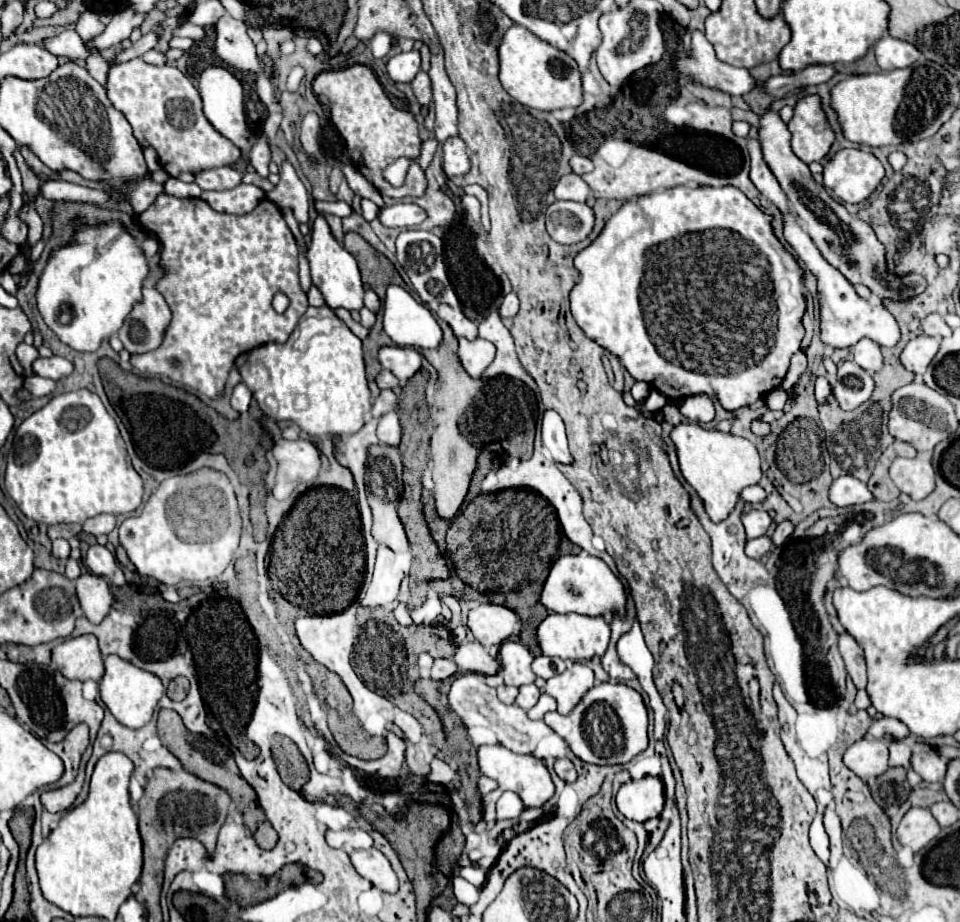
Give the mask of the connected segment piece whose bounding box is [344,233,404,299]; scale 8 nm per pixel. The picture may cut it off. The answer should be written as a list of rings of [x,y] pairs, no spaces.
[[[346,233],[344,235],[344,247],[358,261],[358,267],[360,267],[360,273],[362,273],[362,281],[380,299],[384,299],[386,289],[390,285],[394,285],[394,283],[396,285],[404,285],[404,281],[398,275],[398,271],[394,269],[394,265],[382,253],[378,253],[374,247],[370,247],[370,243],[366,243],[358,233]]]

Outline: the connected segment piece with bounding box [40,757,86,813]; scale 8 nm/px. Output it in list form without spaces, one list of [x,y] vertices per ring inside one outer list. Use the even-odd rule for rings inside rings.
[[[84,757],[84,763],[82,763],[82,767],[80,767],[80,773],[78,773],[76,781],[72,781],[72,783],[66,785],[66,787],[54,789],[54,791],[44,791],[44,793],[40,795],[40,801],[42,801],[42,805],[44,805],[46,811],[50,811],[50,813],[60,813],[60,811],[68,809],[68,807],[74,803],[76,795],[78,795],[80,789],[82,789],[82,783],[84,783],[84,767],[86,767],[86,757]]]

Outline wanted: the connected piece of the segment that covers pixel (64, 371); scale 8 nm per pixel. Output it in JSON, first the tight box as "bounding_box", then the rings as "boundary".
{"bounding_box":[32,357,72,379],"boundary":[[[38,357],[34,363],[32,363],[32,371],[40,377],[48,377],[48,379],[62,379],[62,377],[68,377],[72,373],[72,363],[64,357],[50,357],[50,359],[42,359]]]}

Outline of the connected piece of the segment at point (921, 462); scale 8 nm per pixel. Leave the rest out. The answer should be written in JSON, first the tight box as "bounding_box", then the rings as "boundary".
{"bounding_box":[890,457,934,501],"boundary":[[[898,457],[890,465],[890,479],[914,501],[920,501],[934,491],[934,469],[930,459]]]}

